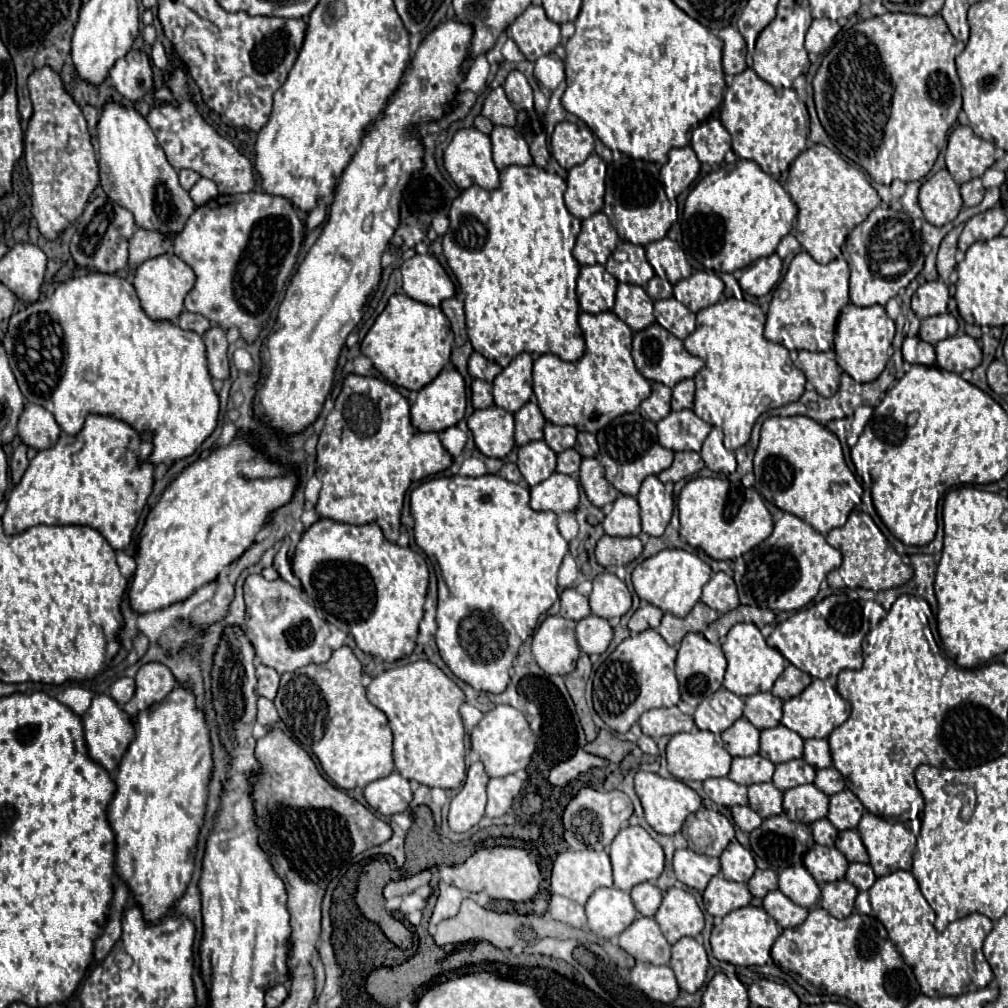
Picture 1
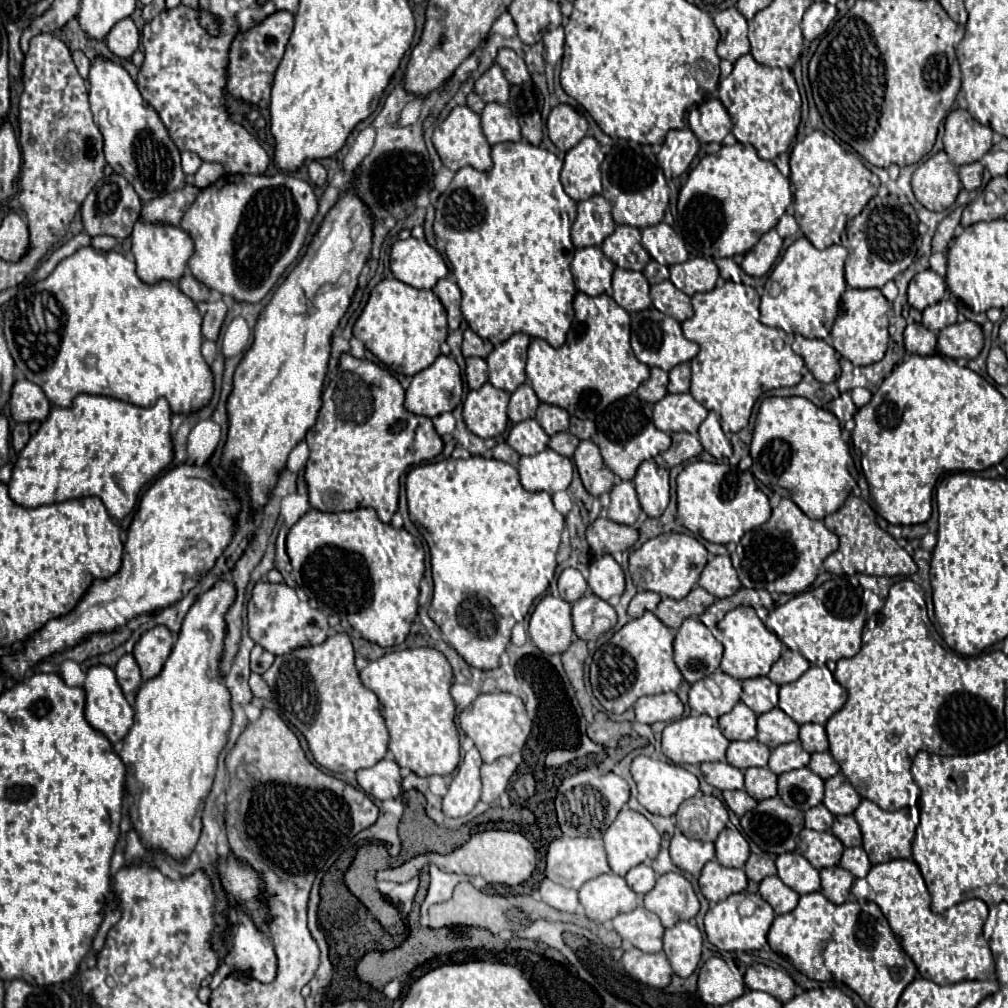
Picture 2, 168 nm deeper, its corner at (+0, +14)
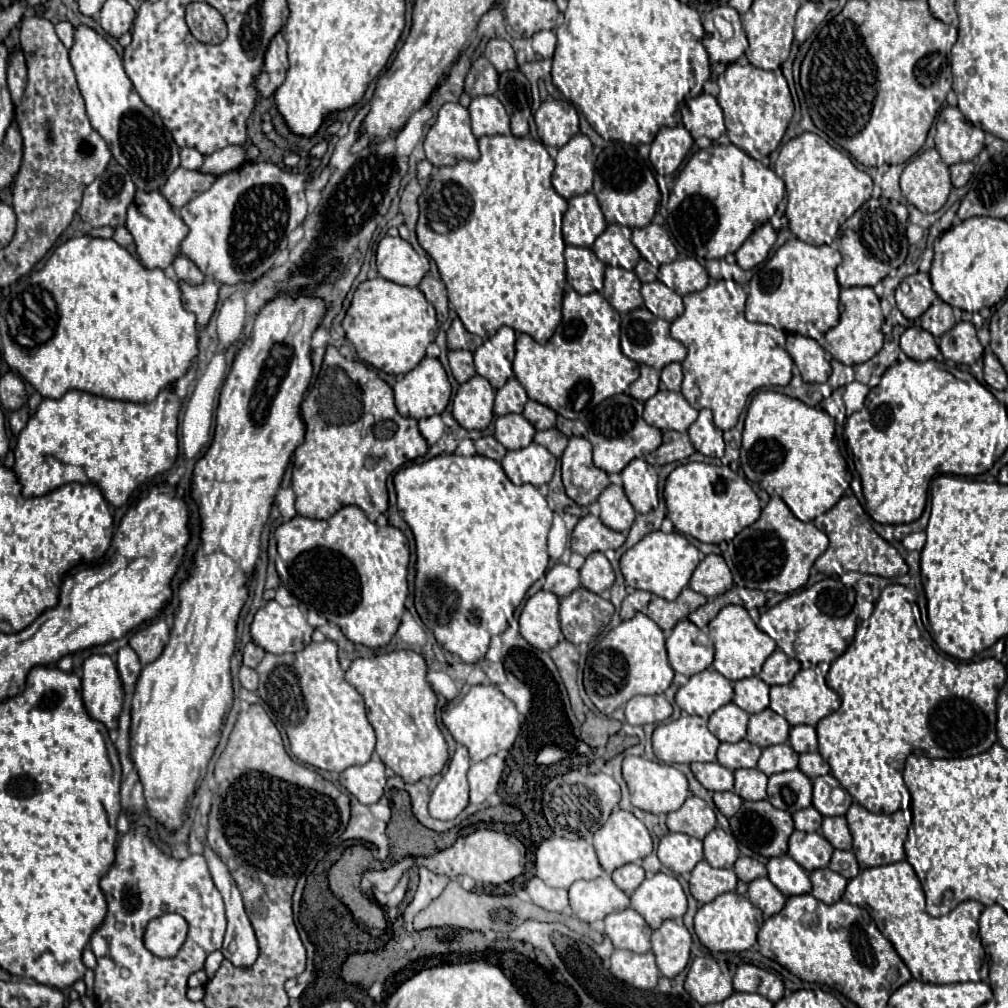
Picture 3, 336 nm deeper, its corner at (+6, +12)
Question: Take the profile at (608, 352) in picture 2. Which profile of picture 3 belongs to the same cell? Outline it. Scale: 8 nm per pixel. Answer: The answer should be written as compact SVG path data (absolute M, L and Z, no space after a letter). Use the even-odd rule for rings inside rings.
M567 290L563 296L563 320L545 346L527 334L517 336L513 372L531 400L553 408L563 418L575 420L581 410L625 392L637 380L639 364L621 352L619 312L599 292L581 296L575 290Z

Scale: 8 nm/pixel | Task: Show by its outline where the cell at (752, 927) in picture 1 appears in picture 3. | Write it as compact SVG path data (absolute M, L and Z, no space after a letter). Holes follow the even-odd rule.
M725 892L713 902L703 904L695 914L695 934L711 952L743 952L757 942L757 932L763 924L763 912L749 902L747 896Z

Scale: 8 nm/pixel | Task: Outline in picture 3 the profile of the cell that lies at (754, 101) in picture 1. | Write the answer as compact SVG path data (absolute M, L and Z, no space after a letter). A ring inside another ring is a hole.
M733 62L717 78L717 86L719 86L717 102L725 114L729 140L755 160L769 156L779 146L793 118L793 100L781 70L767 72L751 64Z

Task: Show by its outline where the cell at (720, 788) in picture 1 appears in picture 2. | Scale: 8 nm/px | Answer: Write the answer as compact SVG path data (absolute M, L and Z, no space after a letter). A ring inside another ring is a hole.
M707 762L701 764L705 780L719 790L741 790L743 788L743 770L727 762Z

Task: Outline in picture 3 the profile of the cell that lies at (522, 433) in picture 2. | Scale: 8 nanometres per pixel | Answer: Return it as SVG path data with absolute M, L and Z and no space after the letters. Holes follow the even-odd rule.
M505 414L495 418L495 438L507 450L519 450L533 442L535 428L521 414Z

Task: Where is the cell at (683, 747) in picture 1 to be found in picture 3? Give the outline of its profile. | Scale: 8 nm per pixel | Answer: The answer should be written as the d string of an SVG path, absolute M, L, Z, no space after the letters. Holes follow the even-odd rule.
M691 714L663 722L653 732L653 752L665 764L713 762L719 744L717 736L709 732L707 720Z

